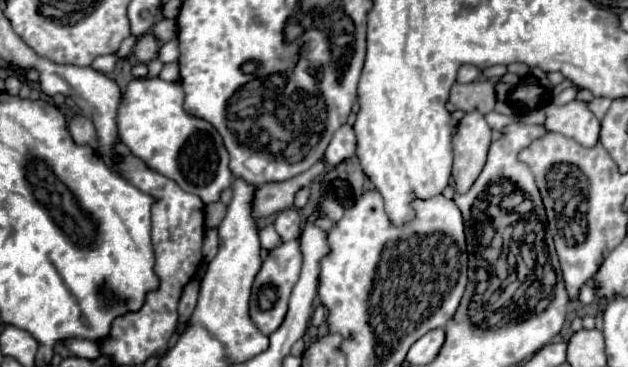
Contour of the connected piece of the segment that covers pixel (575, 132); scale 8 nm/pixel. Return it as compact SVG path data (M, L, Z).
M573 100L565 106L557 106L557 104L549 102L545 106L545 112L547 112L547 120L545 120L547 130L573 138L575 142L579 142L585 148L593 148L599 142L601 122L587 108L585 102Z

